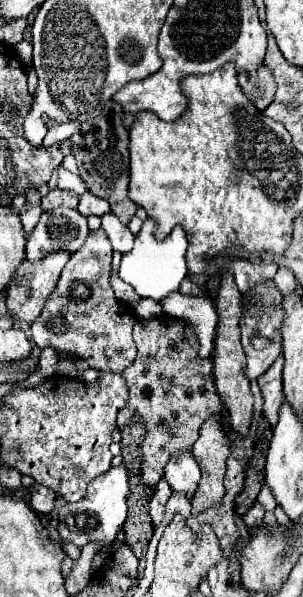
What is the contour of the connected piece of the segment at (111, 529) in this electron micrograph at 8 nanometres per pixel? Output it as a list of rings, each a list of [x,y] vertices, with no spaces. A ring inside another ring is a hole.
[[[122,462],[120,466],[112,466],[108,472],[104,472],[104,474],[100,474],[100,476],[96,476],[90,484],[88,484],[88,492],[86,492],[86,496],[80,500],[80,502],[76,502],[76,504],[66,504],[62,510],[60,510],[60,526],[58,526],[58,530],[62,530],[60,532],[60,538],[62,540],[68,540],[68,542],[72,542],[72,544],[76,544],[76,546],[84,546],[88,540],[96,540],[96,542],[100,542],[104,548],[102,548],[102,552],[106,552],[106,548],[112,544],[112,540],[116,538],[116,534],[118,534],[118,530],[122,528],[122,524],[124,524],[124,520],[126,520],[126,514],[128,514],[128,496],[130,496],[130,472],[128,472],[128,468],[126,468],[126,464]],[[80,512],[84,512],[84,514],[88,514],[88,520],[86,520],[86,524],[84,524],[84,528],[82,530],[78,530],[78,532],[70,532],[68,530],[68,526],[64,524],[64,518],[68,516],[68,514],[80,514]]]

